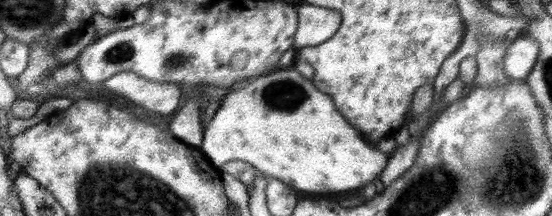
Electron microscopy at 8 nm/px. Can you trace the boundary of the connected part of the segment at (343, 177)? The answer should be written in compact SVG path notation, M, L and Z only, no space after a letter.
M277 68L271 73L258 77L244 89L227 93L208 126L203 128L200 151L215 168L224 167L226 162L235 159L245 161L260 174L279 179L294 190L300 189L306 193L350 192L364 188L382 173L390 155L366 143L358 131L338 113L328 94L319 90L301 73L296 73L296 70Z

